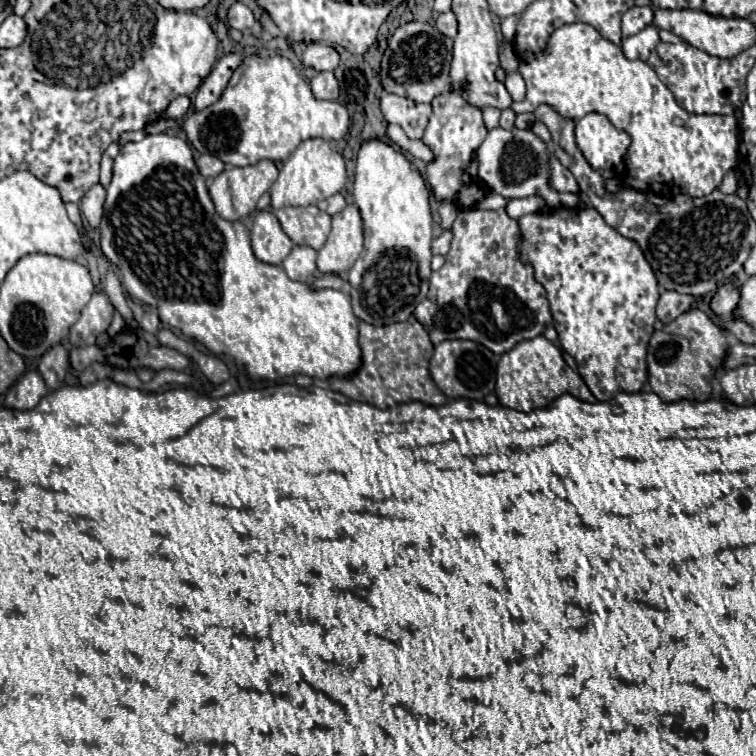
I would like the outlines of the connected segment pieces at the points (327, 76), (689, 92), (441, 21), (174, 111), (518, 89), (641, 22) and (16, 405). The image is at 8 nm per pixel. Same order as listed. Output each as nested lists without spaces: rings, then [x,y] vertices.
[[[330,71],[318,73],[318,75],[310,81],[310,87],[312,87],[312,93],[314,93],[314,97],[316,97],[316,99],[336,101],[336,99],[338,99],[338,95],[340,95],[338,81],[336,81],[334,73],[330,73]]]
[[[660,41],[650,53],[648,65],[658,73],[660,81],[674,93],[676,103],[694,115],[734,115],[734,105],[728,99],[724,75],[730,71],[730,59],[712,57],[686,41],[664,43]]]
[[[448,11],[448,13],[442,13],[442,15],[438,15],[438,19],[436,19],[436,29],[440,29],[440,33],[444,33],[446,37],[456,37],[456,29],[458,29],[458,25],[456,25],[456,17],[454,17],[454,13],[452,11]]]
[[[176,97],[166,109],[166,119],[182,119],[190,109],[190,97]]]
[[[518,71],[510,73],[510,75],[506,77],[504,85],[506,85],[506,89],[508,89],[508,93],[514,102],[522,101],[525,98],[526,84],[524,82],[524,79],[522,79],[522,75],[520,75]]]
[[[632,7],[622,15],[622,35],[630,37],[652,25],[652,7]]]
[[[26,371],[6,393],[4,407],[10,409],[34,409],[38,401],[48,393],[44,379],[40,377],[38,371]]]

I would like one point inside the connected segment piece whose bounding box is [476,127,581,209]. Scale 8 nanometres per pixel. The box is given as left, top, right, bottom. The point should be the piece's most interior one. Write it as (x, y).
(514, 163)

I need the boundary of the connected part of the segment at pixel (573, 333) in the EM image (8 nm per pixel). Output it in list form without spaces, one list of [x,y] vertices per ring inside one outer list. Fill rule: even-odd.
[[[560,209],[524,215],[520,221],[520,259],[534,265],[534,277],[544,285],[562,347],[576,359],[578,373],[598,401],[608,401],[620,391],[638,393],[648,381],[646,347],[654,333],[658,281],[640,245],[606,225],[596,209]]]

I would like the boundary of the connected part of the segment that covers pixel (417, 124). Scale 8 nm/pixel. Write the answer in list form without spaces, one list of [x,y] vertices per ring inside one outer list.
[[[386,93],[380,101],[384,119],[400,125],[410,139],[421,140],[432,115],[430,104],[408,101],[406,97]]]

